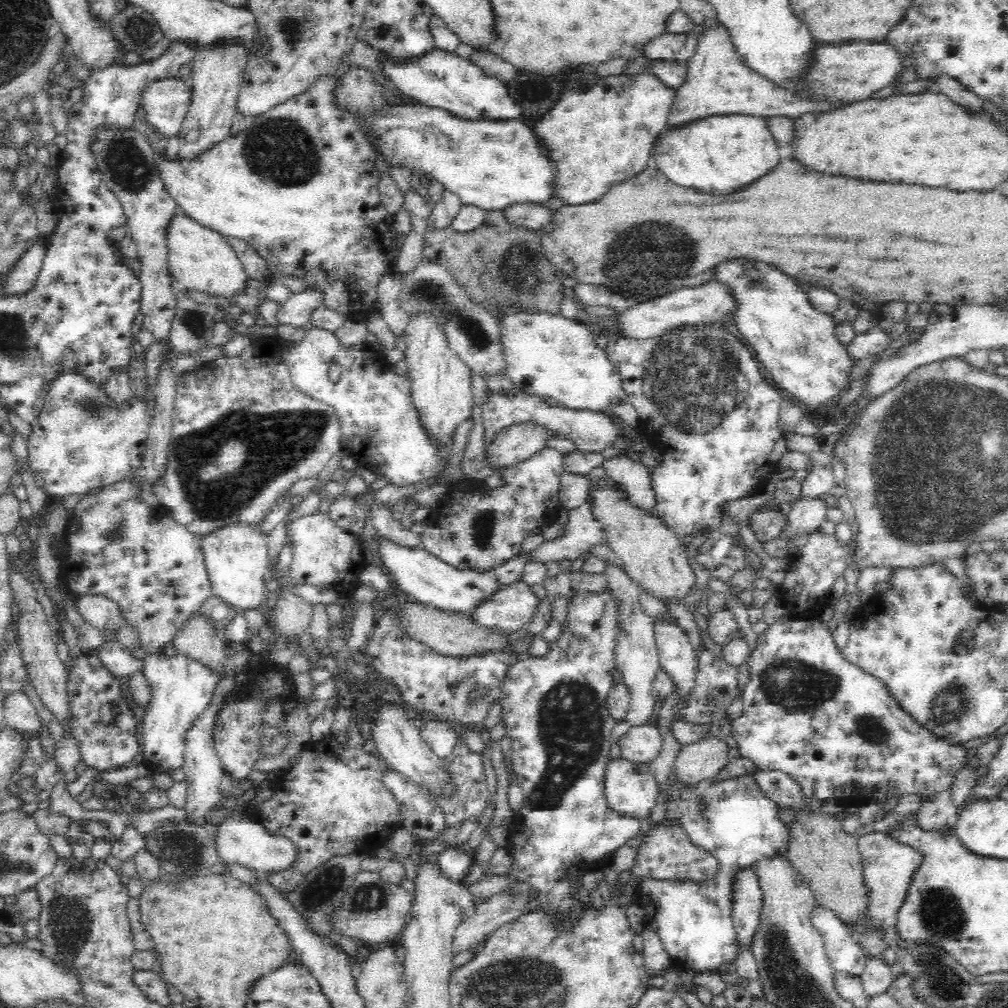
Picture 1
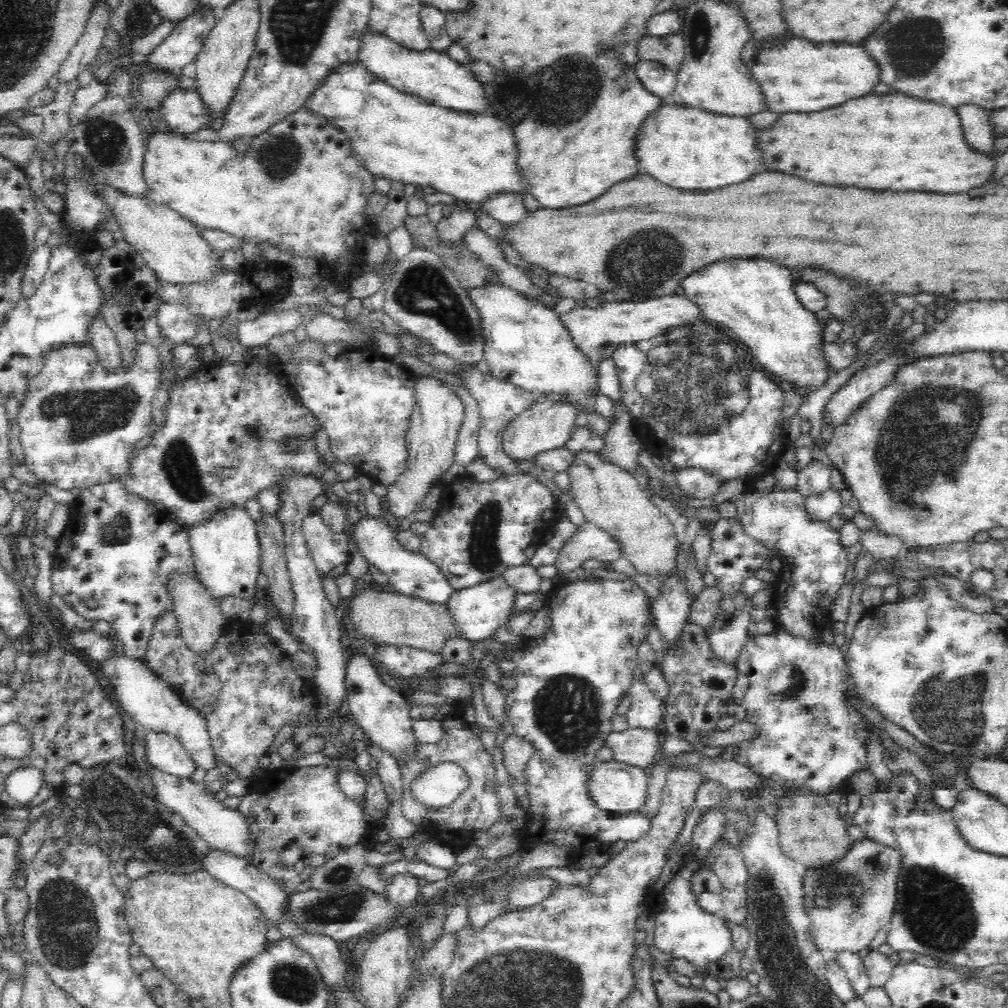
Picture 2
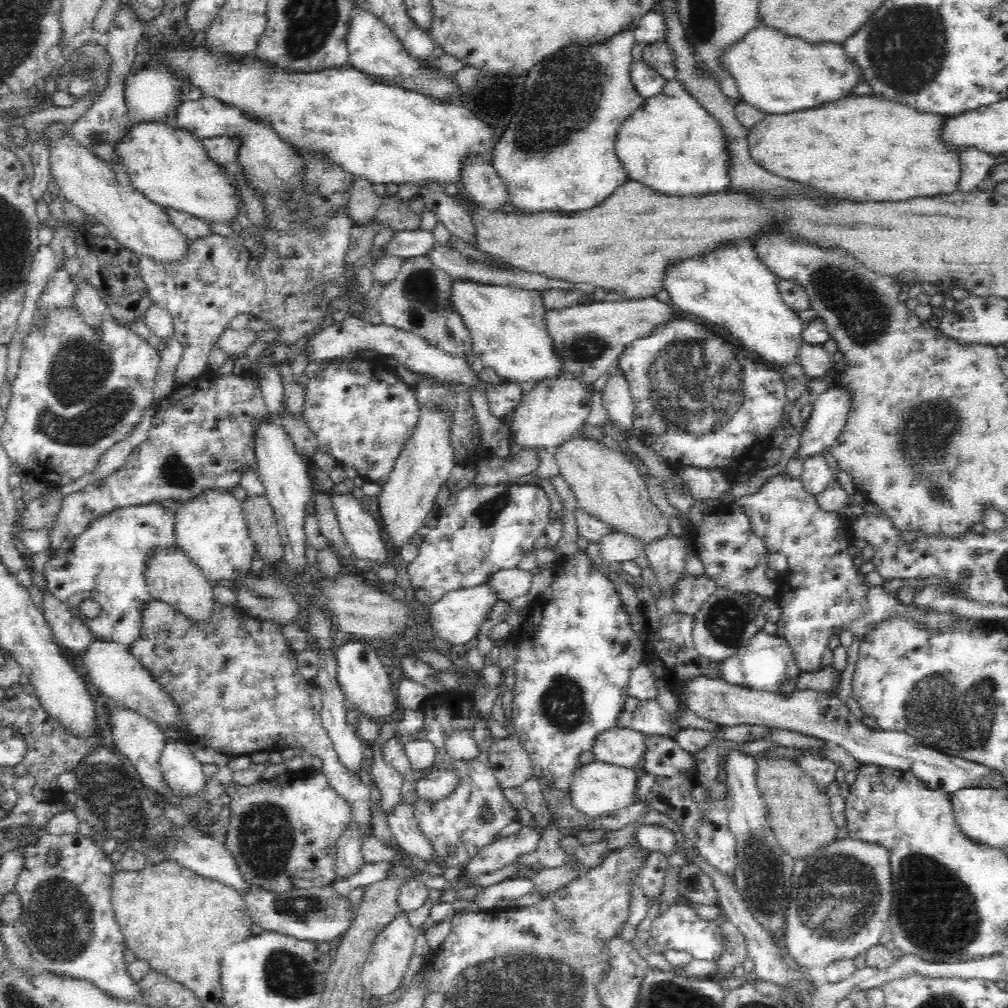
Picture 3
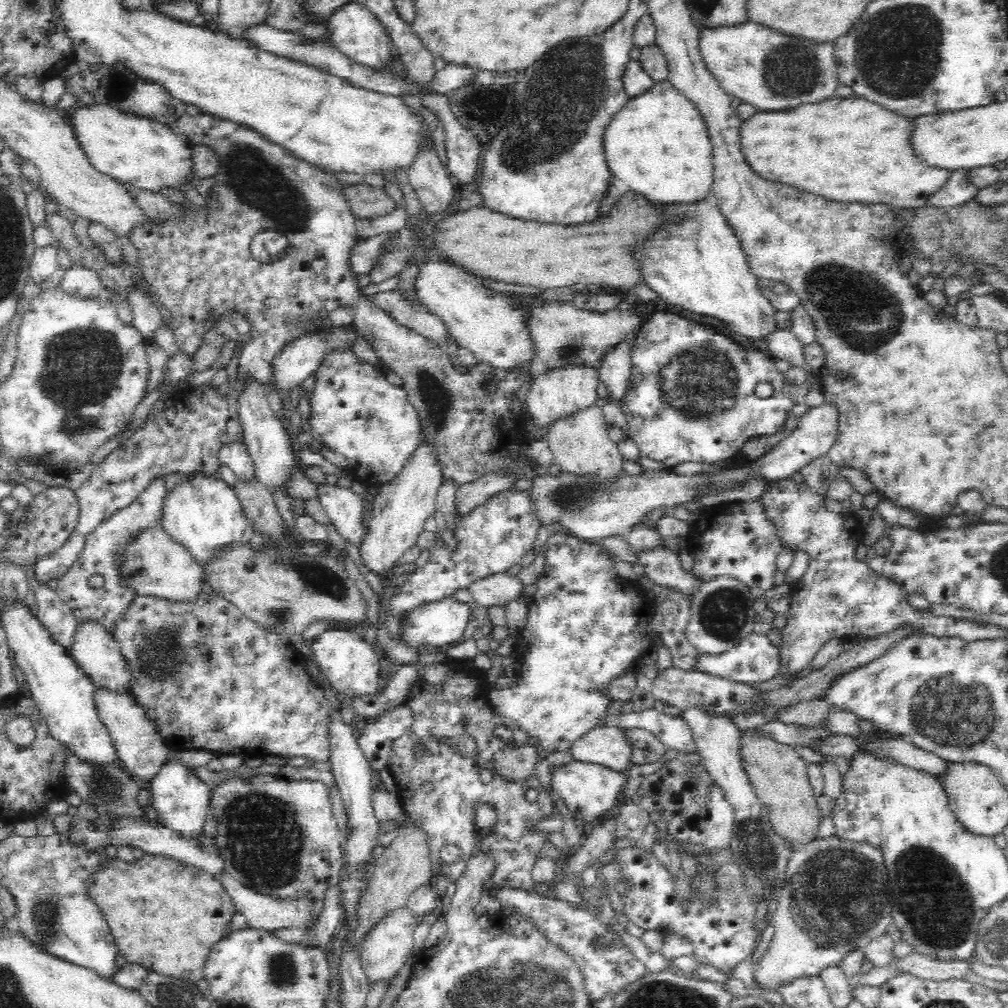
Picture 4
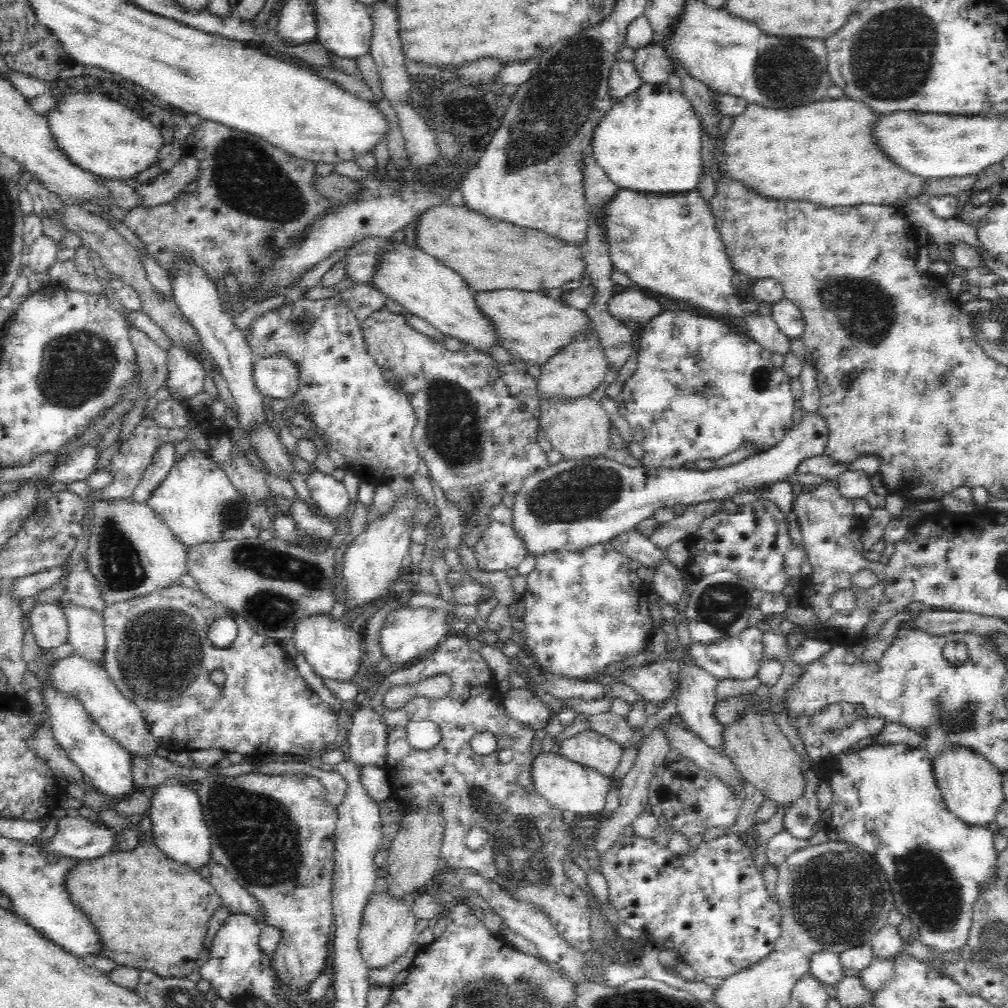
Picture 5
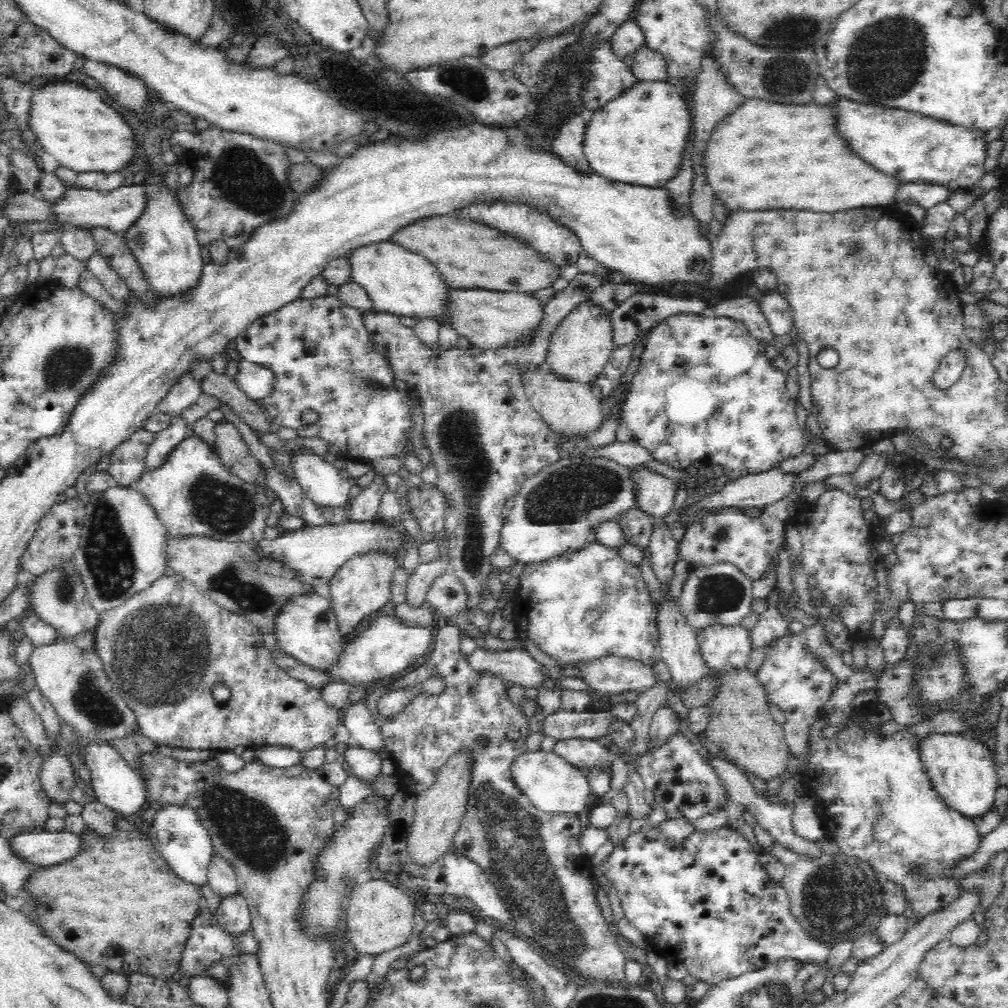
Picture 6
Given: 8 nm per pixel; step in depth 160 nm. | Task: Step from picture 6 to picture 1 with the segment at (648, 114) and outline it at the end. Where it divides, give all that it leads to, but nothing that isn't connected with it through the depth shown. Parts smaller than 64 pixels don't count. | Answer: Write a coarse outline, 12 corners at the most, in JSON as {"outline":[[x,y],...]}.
{"outline":[[767,118],[665,128],[652,165],[672,182],[732,194],[781,159]]}

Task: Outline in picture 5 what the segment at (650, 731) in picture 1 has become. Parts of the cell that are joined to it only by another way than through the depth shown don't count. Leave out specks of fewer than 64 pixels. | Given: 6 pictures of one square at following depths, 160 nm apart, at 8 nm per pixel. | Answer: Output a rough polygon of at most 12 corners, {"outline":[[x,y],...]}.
{"outline":[[586,730],[563,740],[558,754],[612,776],[624,749]]}

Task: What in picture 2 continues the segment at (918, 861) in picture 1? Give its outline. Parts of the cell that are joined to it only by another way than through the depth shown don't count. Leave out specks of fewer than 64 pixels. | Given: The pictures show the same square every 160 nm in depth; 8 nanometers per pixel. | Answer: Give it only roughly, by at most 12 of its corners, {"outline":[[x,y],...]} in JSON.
{"outline":[[863,838],[804,873],[828,956],[874,945],[896,906],[902,853]]}

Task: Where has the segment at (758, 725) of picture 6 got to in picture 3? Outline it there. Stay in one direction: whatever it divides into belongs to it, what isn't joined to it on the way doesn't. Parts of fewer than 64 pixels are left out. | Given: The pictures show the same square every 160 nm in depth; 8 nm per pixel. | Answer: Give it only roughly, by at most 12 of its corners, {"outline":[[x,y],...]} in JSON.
{"outline":[[756,759],[756,786],[795,861],[834,842],[830,797],[791,760]]}

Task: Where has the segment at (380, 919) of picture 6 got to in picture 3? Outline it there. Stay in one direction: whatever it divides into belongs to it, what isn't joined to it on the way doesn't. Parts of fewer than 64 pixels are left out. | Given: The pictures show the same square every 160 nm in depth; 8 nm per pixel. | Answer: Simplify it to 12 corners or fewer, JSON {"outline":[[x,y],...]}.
{"outline":[[401,910],[376,936],[361,972],[374,1003],[396,992],[418,928]]}

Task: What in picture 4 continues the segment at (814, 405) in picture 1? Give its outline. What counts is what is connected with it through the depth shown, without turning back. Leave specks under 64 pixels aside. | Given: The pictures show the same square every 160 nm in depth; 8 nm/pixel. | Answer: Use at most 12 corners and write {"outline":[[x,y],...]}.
{"outline":[[706,199],[637,251],[667,304],[766,344],[776,309]]}

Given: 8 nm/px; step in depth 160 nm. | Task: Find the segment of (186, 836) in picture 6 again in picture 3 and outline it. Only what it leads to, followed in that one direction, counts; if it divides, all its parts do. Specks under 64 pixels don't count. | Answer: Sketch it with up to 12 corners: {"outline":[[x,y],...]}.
{"outline":[[167,740],[159,756],[166,783],[193,795],[205,783],[203,764],[186,742]]}

